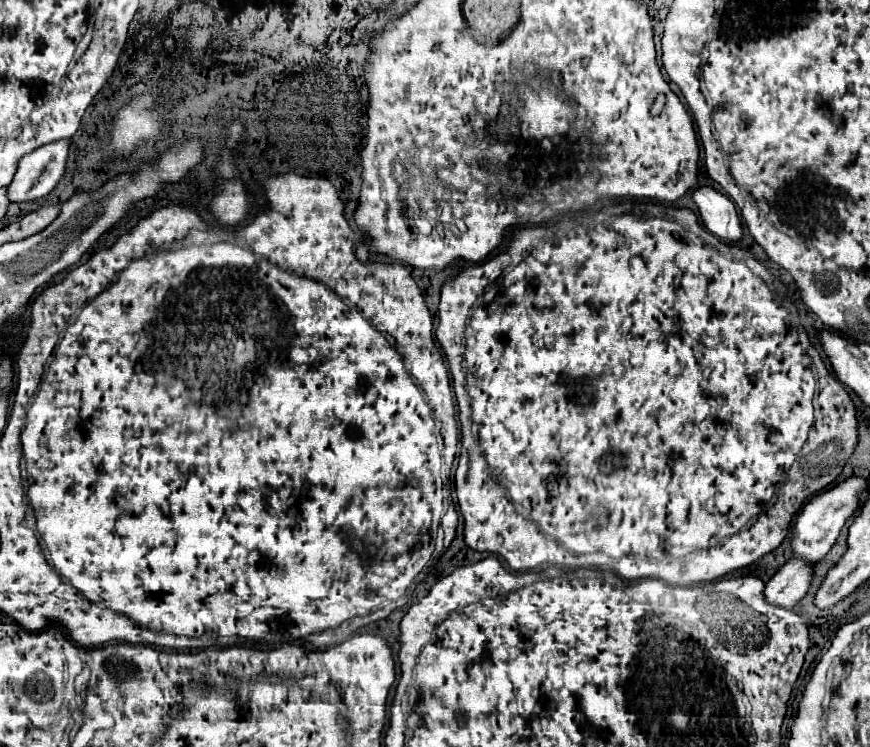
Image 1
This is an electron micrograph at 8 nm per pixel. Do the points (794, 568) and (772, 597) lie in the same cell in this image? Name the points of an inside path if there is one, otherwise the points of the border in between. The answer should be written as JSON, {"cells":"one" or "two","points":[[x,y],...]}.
{"cells":"one","points":[[773,592]]}

